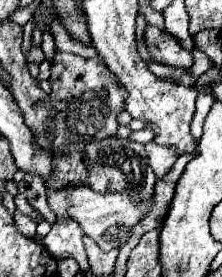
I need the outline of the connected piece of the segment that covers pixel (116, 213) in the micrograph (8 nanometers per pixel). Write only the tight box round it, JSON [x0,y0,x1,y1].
[49,187,155,247]

